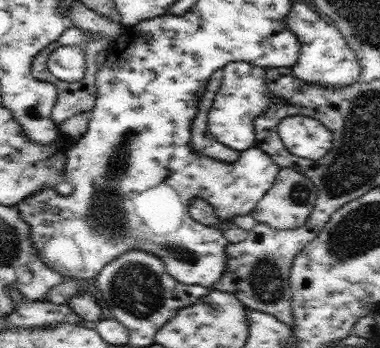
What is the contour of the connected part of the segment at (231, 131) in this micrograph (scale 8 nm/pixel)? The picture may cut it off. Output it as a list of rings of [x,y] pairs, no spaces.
[[[228,62],[224,66],[223,80],[207,116],[211,134],[234,150],[243,151],[254,146],[257,116],[273,104],[273,94],[267,84],[267,70],[248,62]]]

